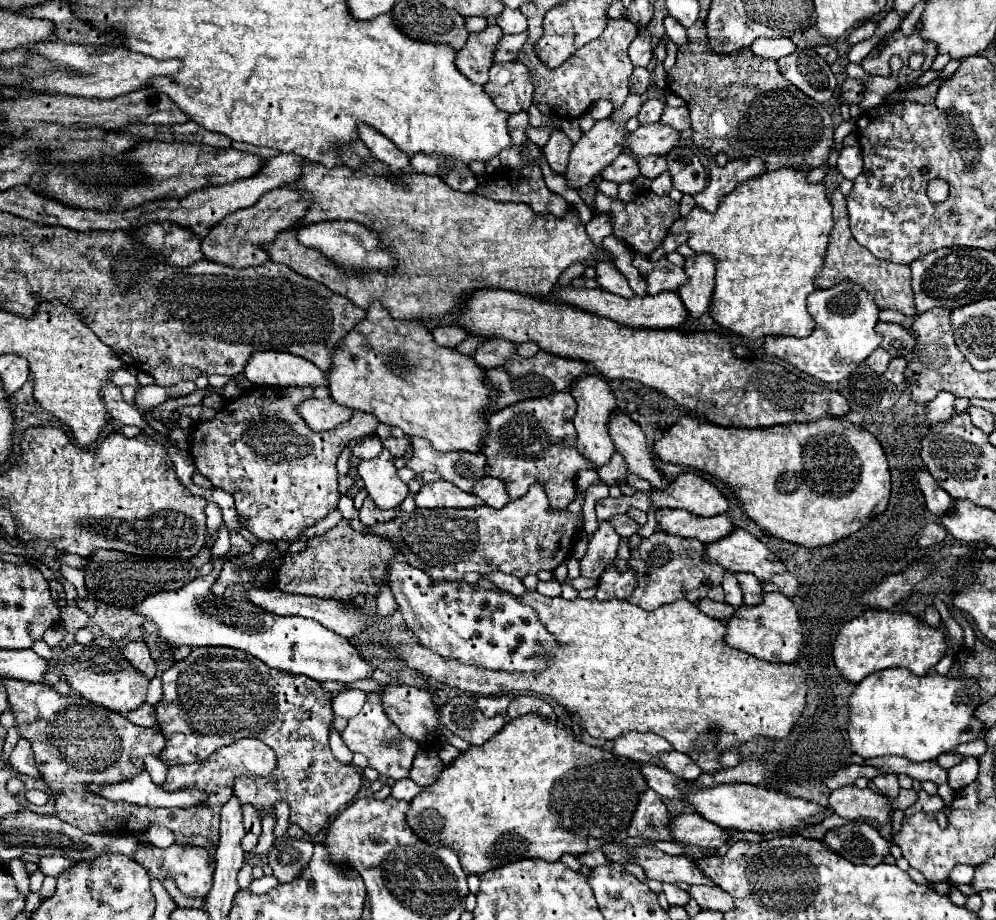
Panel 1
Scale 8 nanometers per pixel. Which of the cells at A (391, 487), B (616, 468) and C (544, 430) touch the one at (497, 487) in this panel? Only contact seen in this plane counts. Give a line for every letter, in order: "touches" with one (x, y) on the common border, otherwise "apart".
A: apart
B: apart
C: touches (503, 483)

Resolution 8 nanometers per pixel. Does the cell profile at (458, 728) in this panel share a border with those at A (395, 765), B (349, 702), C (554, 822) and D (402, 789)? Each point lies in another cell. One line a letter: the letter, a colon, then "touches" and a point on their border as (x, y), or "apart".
A: apart
B: apart
C: touches (491, 738)
D: apart

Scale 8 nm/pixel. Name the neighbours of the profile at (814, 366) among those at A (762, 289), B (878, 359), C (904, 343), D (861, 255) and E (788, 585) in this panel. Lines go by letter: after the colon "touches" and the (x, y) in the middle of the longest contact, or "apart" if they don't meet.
A: touches (809, 315)
B: touches (871, 352)
C: touches (879, 333)
D: touches (857, 285)
E: apart

